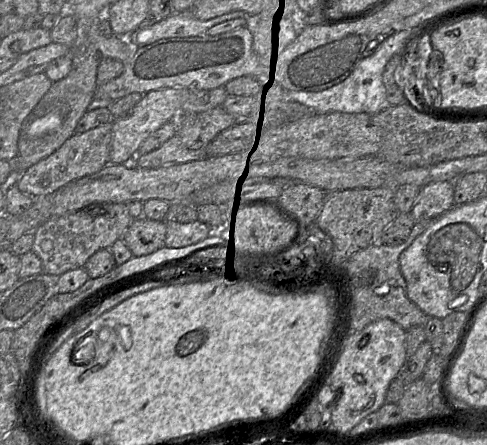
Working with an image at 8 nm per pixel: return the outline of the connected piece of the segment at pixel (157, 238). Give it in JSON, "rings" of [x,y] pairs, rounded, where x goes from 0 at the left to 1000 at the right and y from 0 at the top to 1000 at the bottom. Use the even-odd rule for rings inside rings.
{"rings":[[[298,488],[273,492],[253,530],[257,551],[273,575],[300,575],[339,555],[341,499],[324,499]]]}

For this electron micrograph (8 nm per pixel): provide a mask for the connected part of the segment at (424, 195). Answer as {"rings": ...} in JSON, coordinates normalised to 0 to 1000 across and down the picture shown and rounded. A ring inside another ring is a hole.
{"rings":[[[895,407],[864,420],[842,481],[852,494],[889,497],[932,463],[932,407]]]}

